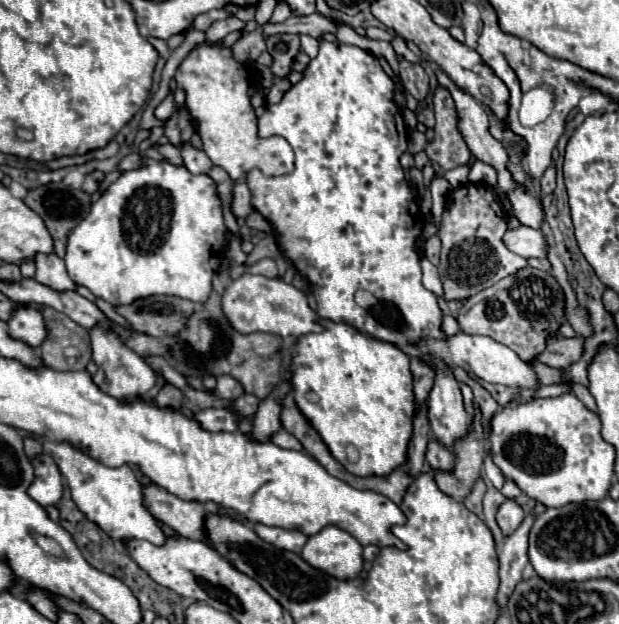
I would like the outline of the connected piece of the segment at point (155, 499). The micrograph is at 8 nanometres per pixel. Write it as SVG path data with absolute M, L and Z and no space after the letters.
M154 484L144 486L144 502L160 522L174 528L180 536L202 540L202 516L206 516L202 504L182 500Z

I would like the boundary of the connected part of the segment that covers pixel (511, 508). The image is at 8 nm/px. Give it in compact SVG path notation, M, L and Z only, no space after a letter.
M506 500L506 502L500 506L500 510L498 510L498 514L496 514L496 520L498 520L498 526L500 526L502 534L504 534L504 536L510 536L510 534L522 524L522 520L524 520L524 510L522 510L516 502Z

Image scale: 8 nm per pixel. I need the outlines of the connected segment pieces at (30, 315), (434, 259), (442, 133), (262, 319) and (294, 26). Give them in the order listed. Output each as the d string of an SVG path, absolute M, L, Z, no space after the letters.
M18 304L14 316L8 320L10 336L16 340L24 340L26 344L38 348L46 338L46 326L42 314L34 306Z
M432 236L432 238L426 240L424 256L426 256L434 266L438 266L438 260L440 260L440 238L438 238L438 236Z
M438 86L432 92L432 106L436 112L436 126L434 140L426 144L428 158L442 170L452 170L456 166L468 164L470 150L458 132L458 112L454 108L454 100L450 100L450 92Z
M248 272L246 276L238 276L238 280L232 280L222 294L222 310L226 312L226 320L230 320L230 326L242 334L270 332L282 338L298 338L310 332L324 332L320 316L308 306L304 292L280 278L266 278Z
M314 12L310 16L294 16L292 14L282 24L266 24L264 36L280 34L280 32L292 32L292 34L308 34L308 36L314 36L314 38L322 38L324 34L336 34L336 30L338 30L336 20Z

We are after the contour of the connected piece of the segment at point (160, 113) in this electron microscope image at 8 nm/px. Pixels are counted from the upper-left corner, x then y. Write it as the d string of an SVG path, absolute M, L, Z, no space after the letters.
M168 94L168 96L166 96L166 98L156 106L154 116L160 118L160 120L168 120L168 118L172 116L172 112L174 112L174 96Z

